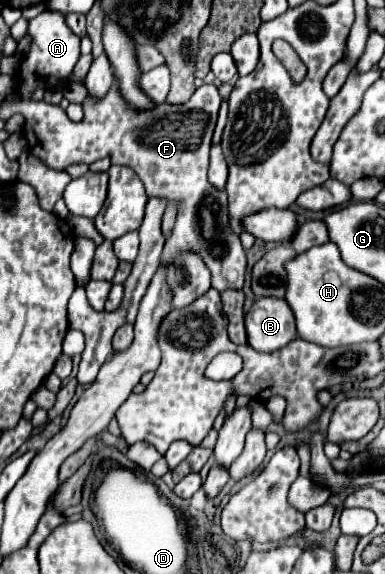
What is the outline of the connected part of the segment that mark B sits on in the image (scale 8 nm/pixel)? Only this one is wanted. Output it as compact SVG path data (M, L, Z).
M256 299L246 313L248 343L258 351L278 351L298 337L292 309L284 299Z

